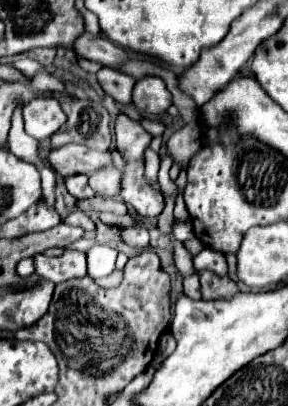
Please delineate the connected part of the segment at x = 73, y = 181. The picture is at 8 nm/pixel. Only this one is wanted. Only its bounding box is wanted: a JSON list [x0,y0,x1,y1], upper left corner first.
[65,175,95,199]

